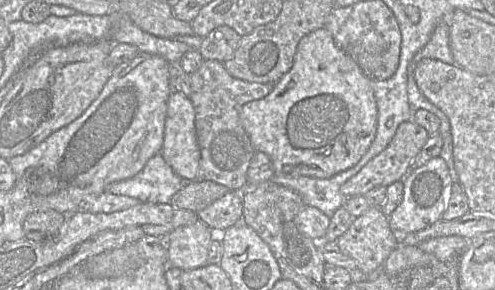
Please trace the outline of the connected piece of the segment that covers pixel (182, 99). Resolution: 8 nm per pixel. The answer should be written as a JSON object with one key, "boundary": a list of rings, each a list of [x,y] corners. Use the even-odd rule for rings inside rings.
{"boundary":[[[172,92],[168,100],[161,155],[181,178],[194,181],[200,162],[195,111],[189,97]]]}

